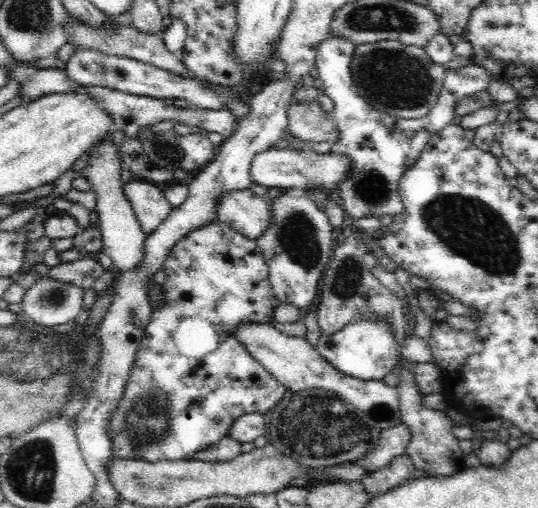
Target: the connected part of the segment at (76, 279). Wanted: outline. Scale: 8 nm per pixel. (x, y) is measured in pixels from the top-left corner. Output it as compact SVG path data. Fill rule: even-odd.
M80 259L55 266L48 277L70 283L80 289L93 289L96 280L100 280L107 272L100 263L92 259Z

